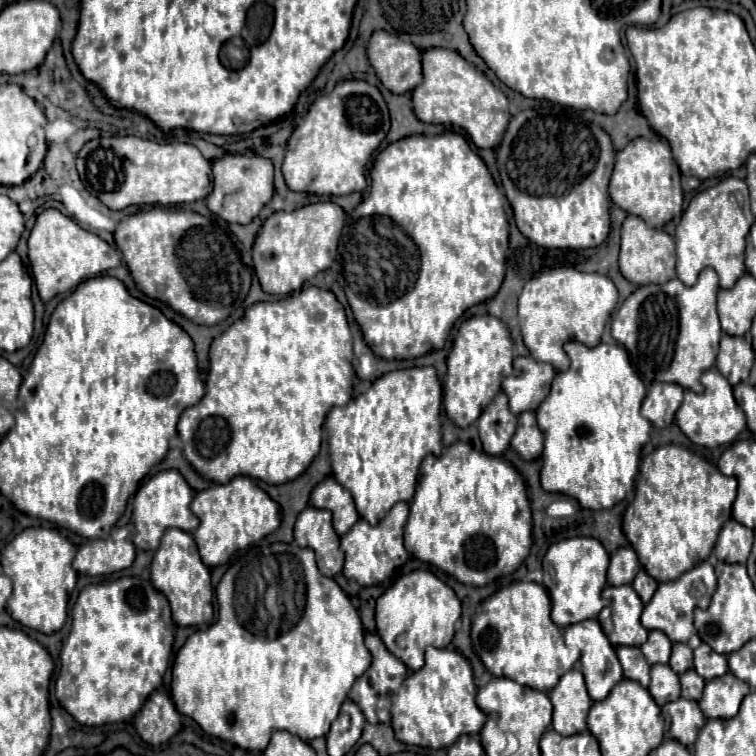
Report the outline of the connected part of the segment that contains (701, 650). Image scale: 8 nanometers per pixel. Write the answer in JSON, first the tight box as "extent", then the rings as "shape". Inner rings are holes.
{"extent":[694,642,728,678],"shape":[[[704,642],[694,650],[694,670],[702,674],[702,678],[718,678],[728,672],[728,660],[722,654],[716,654]]]}

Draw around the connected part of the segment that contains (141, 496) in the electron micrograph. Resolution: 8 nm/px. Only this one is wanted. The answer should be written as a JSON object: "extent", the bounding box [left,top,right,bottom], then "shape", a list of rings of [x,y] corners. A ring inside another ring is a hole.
{"extent":[132,470,198,550],"shape":[[[162,470],[156,476],[150,476],[142,482],[134,494],[134,510],[132,510],[132,536],[134,546],[138,550],[156,550],[162,534],[168,528],[180,528],[184,532],[194,532],[198,528],[198,518],[190,512],[190,502],[194,498],[194,490],[186,484],[178,470]],[[136,528],[136,534],[135,533]]]}

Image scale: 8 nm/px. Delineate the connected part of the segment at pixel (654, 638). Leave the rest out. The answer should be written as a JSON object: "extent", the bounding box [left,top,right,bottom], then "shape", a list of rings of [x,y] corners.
{"extent":[640,630,672,664],"shape":[[[652,630],[648,634],[646,644],[640,646],[644,658],[652,664],[668,664],[668,658],[672,654],[672,642],[666,634],[662,634],[660,630]]]}

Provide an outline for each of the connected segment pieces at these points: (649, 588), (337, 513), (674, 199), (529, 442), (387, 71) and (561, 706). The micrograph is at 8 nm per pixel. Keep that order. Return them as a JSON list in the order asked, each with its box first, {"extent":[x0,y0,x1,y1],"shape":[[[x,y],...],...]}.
[{"extent":[632,570,658,604],"shape":[[[640,570],[638,576],[634,578],[632,586],[634,586],[636,594],[642,598],[642,602],[646,604],[646,602],[650,602],[650,598],[654,596],[654,590],[658,588],[658,582],[656,582],[652,576],[648,576],[646,570]]]},{"extent":[310,476,358,536],"shape":[[[328,476],[318,486],[314,486],[310,504],[314,508],[332,512],[332,524],[338,536],[346,534],[358,520],[358,512],[356,512],[350,492],[344,490],[332,476]]]},{"extent":[610,138,683,228],"shape":[[[636,138],[632,140],[624,150],[616,152],[616,166],[610,178],[610,198],[616,206],[620,206],[624,212],[640,216],[648,226],[662,228],[683,210],[683,191],[681,187],[681,172],[672,158],[670,146],[666,140],[646,140]]]},{"extent":[512,412,542,460],"shape":[[[522,412],[518,416],[518,430],[512,438],[512,448],[522,460],[536,460],[542,454],[542,430],[538,428],[534,412]]]},{"extent":[368,30,422,94],"shape":[[[378,30],[368,42],[368,60],[380,82],[392,94],[412,92],[422,82],[420,50],[414,44]]]},{"extent":[548,670,592,734],"shape":[[[570,670],[566,672],[558,686],[548,694],[554,706],[554,716],[552,716],[552,728],[562,734],[584,734],[588,732],[586,728],[586,716],[592,706],[592,700],[586,692],[584,686],[584,676],[580,670]]]}]

